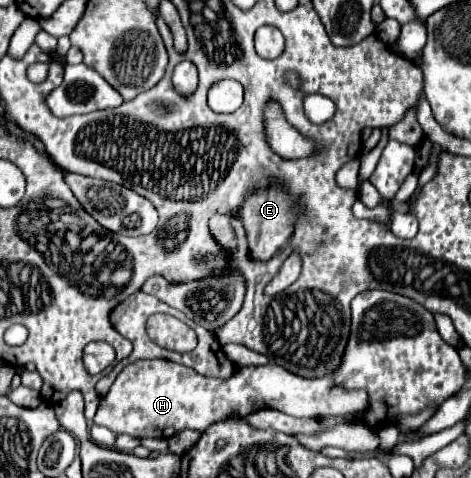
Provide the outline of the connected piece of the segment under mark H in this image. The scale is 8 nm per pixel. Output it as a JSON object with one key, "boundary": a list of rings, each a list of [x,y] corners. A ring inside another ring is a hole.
{"boundary":[[[156,359],[134,361],[118,373],[108,395],[100,399],[94,423],[136,439],[168,439],[182,429],[204,431],[212,423],[226,419],[232,411],[238,411],[242,417],[264,407],[278,409],[292,417],[346,415],[356,409],[360,411],[366,405],[366,399],[368,395],[364,391],[346,391],[336,387],[330,377],[302,379],[300,375],[294,375],[274,363],[262,367],[240,367],[228,381],[220,381],[194,373],[190,367]]]}

